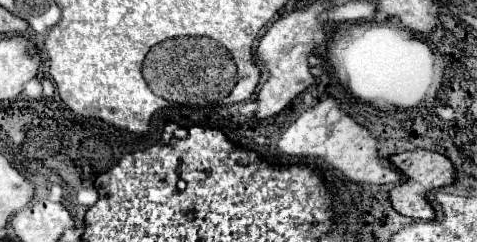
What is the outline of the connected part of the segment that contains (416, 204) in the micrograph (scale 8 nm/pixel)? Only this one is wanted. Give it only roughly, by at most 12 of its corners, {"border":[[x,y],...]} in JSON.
{"border":[[425,149],[391,161],[407,181],[389,193],[393,209],[413,219],[435,219],[431,189],[455,183],[445,155]]}

